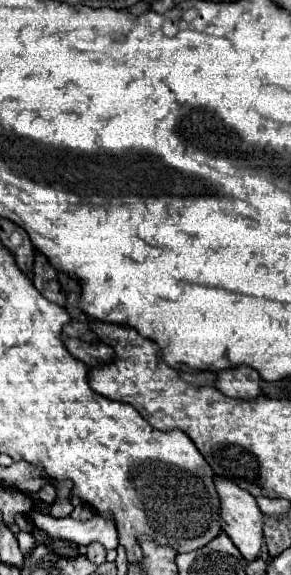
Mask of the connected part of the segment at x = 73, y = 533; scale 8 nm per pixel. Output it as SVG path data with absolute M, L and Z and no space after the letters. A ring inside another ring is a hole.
M32 511L30 517L32 517L34 525L52 539L62 539L62 541L68 541L74 545L102 543L106 549L118 547L116 527L104 515L94 515L88 521L76 521L72 517L54 519L50 515L42 515L38 511Z

